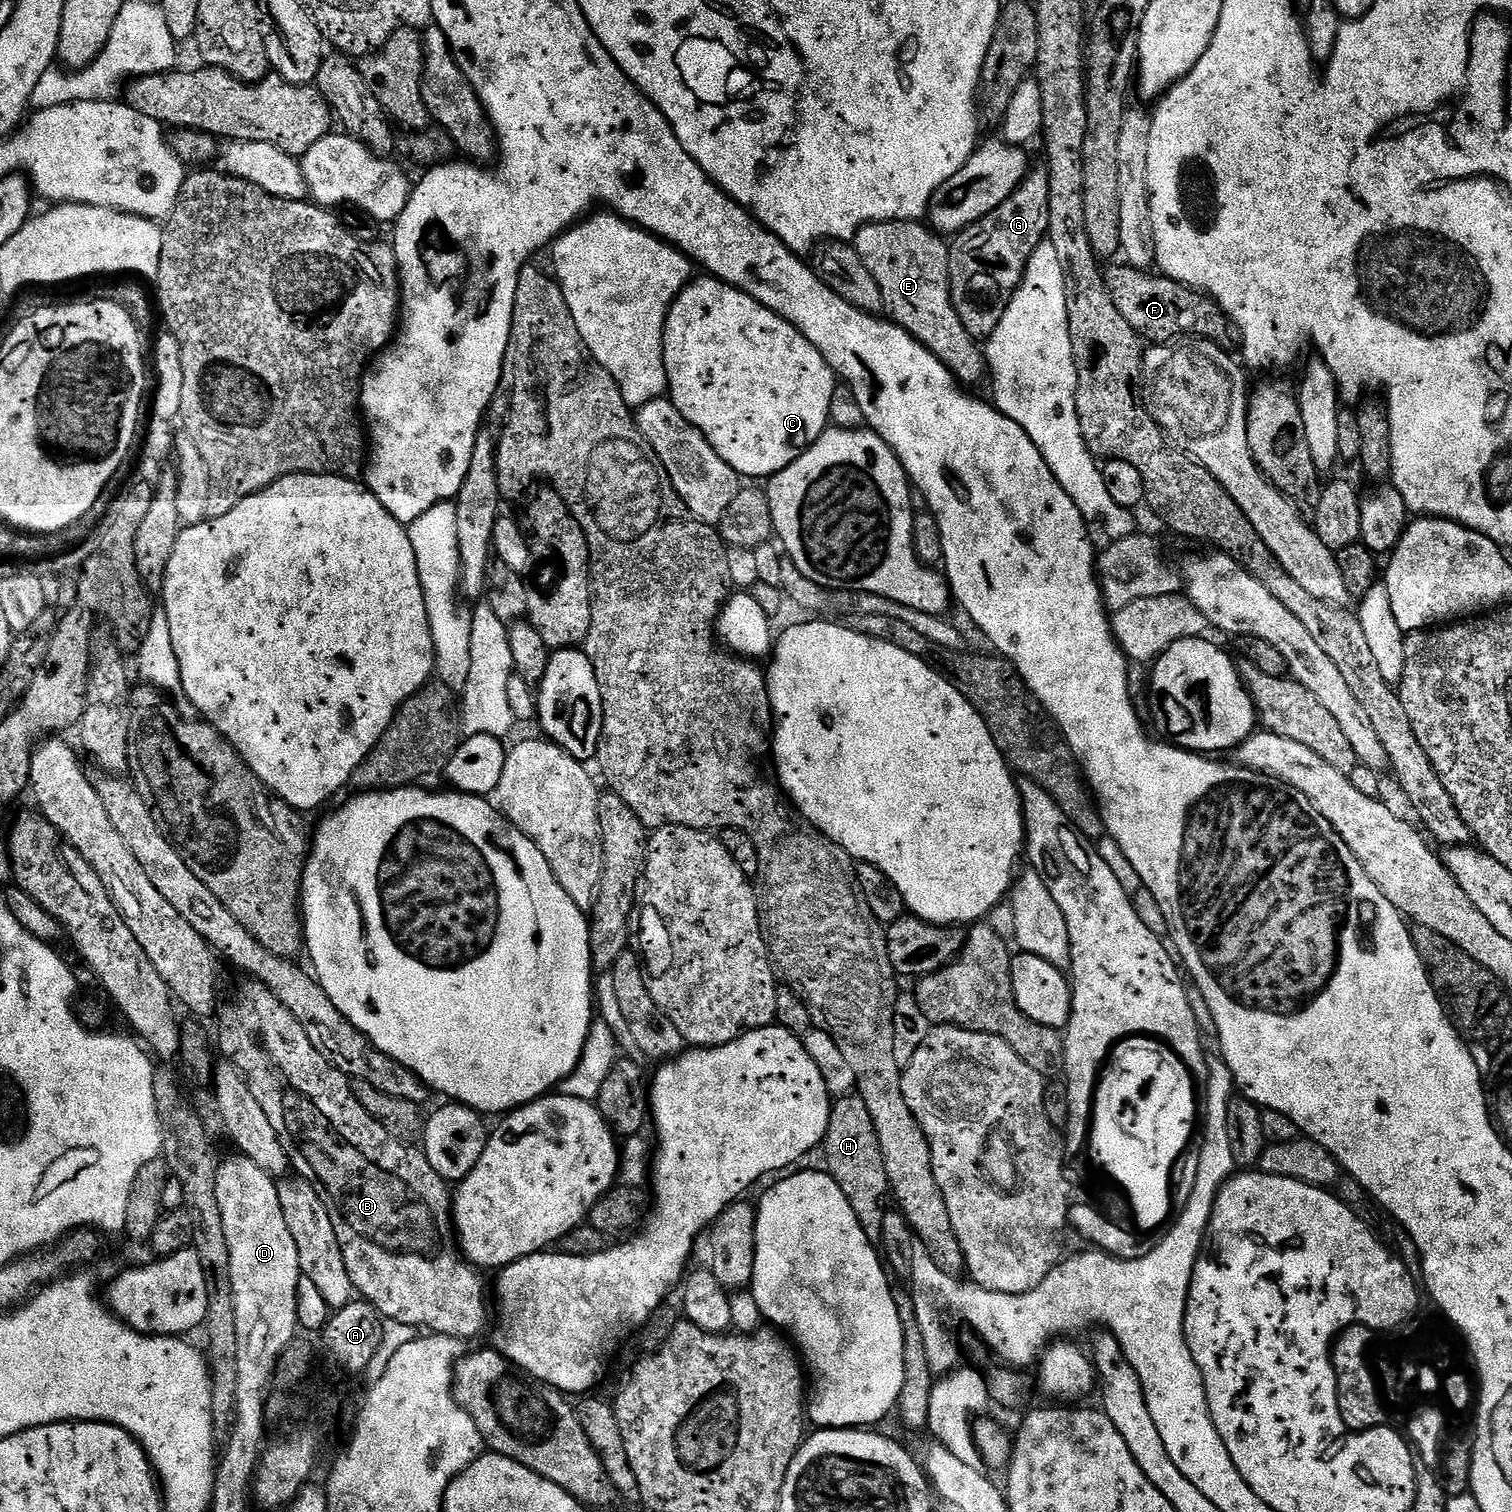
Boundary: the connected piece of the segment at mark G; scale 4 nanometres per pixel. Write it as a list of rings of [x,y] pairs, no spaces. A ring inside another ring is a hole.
[[[1033,167],[1024,181],[1016,187],[1014,194],[1002,202],[990,214],[986,214],[978,222],[968,228],[955,233],[948,249],[948,277],[952,287],[952,305],[962,318],[962,326],[974,337],[977,342],[987,341],[989,336],[998,330],[998,322],[1002,322],[1002,314],[1006,314],[1008,304],[1024,280],[1024,272],[1028,268],[1034,250],[1045,243],[1048,227],[1050,226],[1050,178],[1047,167]]]

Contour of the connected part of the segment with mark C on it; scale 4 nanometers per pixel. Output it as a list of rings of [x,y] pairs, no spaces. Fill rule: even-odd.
[[[715,278],[704,279],[708,280],[693,279],[680,291],[678,298],[670,306],[664,323],[664,365],[668,375],[668,392],[672,405],[683,414],[686,422],[693,424],[707,438],[718,458],[722,458],[722,462],[726,462],[735,472],[739,472],[741,477],[771,478],[786,466],[793,464],[823,434],[825,428],[829,427],[830,398],[834,398],[838,377],[826,362],[826,358],[822,358],[816,347],[788,320],[783,320],[777,312],[771,312],[758,300],[750,298],[750,294],[738,290],[732,284],[725,284],[723,280]]]

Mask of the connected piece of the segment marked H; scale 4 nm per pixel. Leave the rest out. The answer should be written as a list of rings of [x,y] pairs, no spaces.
[[[859,1094],[841,1096],[833,1103],[828,1129],[824,1135],[822,1153],[828,1175],[842,1186],[858,1226],[866,1234],[870,1243],[879,1245],[882,1238],[882,1218],[890,1210],[890,1185],[886,1174],[886,1162],[882,1158],[882,1146],[878,1142],[878,1130],[874,1130],[874,1118],[866,1110],[866,1102]]]

